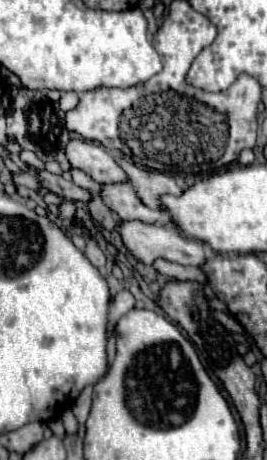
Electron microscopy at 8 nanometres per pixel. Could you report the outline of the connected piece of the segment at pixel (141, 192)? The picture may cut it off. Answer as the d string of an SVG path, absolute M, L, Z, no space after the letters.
M116 157L116 163L128 175L128 181L134 187L138 199L150 209L160 209L160 195L164 195L164 193L172 193L172 195L182 193L182 189L166 173L144 171L144 169L136 167L132 161L128 161L124 157Z

